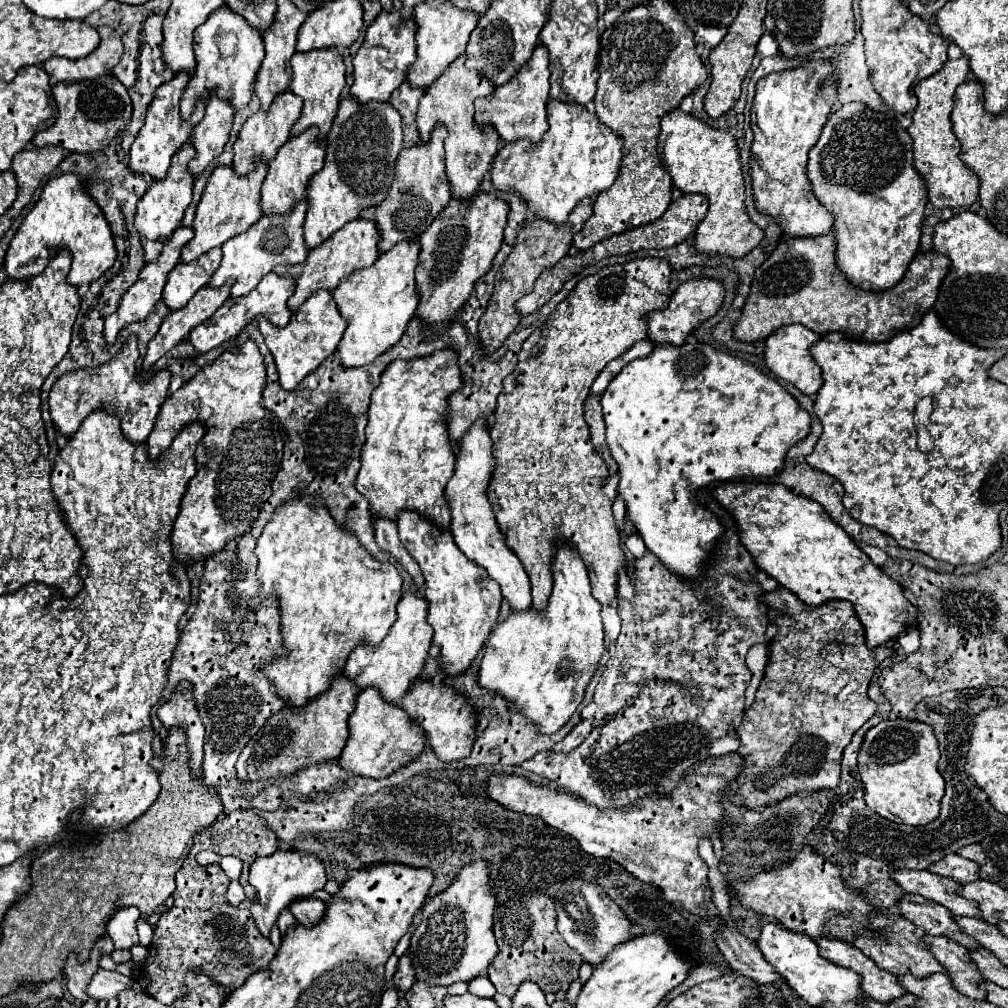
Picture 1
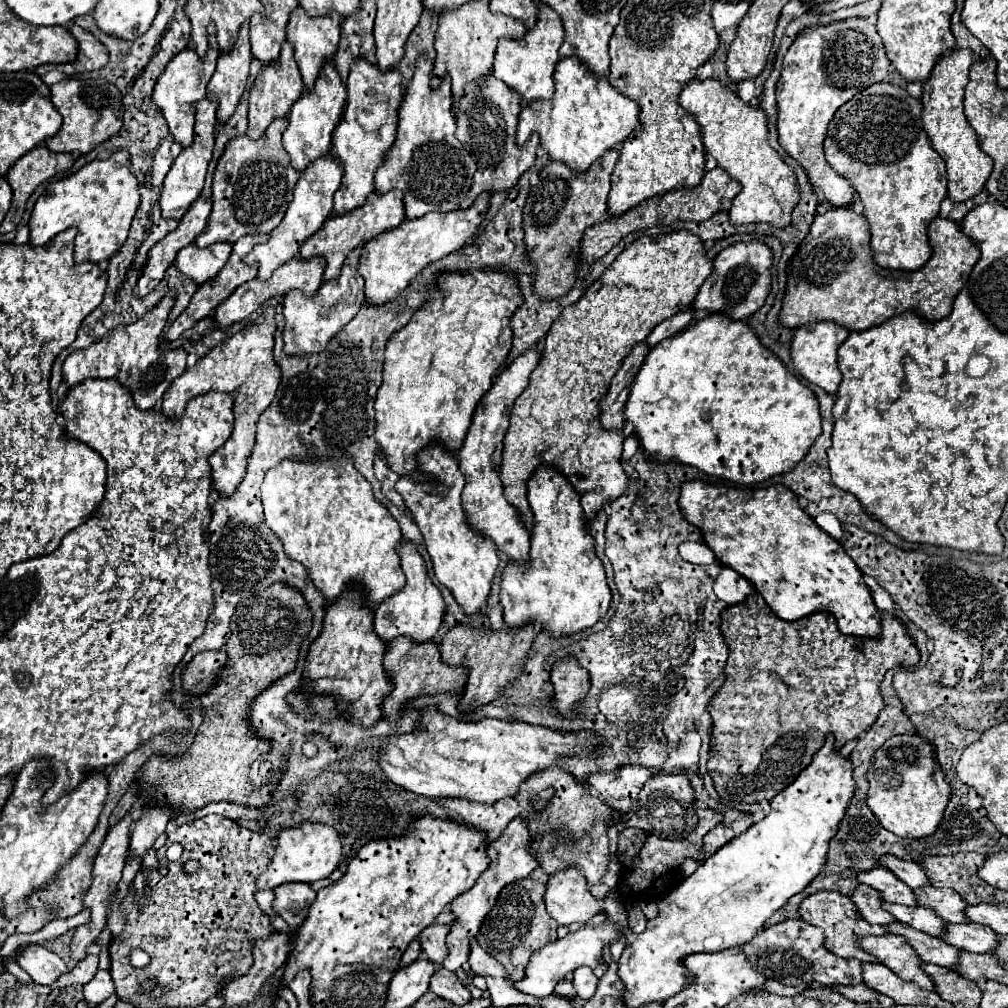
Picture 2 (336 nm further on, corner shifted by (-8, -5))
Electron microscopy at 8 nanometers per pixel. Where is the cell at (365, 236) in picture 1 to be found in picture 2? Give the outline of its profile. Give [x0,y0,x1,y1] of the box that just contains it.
[300,190,404,282]

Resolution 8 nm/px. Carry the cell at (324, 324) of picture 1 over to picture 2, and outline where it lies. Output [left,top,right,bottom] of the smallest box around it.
[284,246,364,354]

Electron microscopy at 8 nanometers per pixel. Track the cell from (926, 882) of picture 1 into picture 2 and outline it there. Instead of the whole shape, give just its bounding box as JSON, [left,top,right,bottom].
[858,866,916,906]

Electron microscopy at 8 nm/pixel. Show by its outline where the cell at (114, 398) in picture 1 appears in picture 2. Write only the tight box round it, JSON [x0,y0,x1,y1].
[64,294,186,410]

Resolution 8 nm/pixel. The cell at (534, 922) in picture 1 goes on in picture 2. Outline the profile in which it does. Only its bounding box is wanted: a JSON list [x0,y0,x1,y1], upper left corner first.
[476,878,558,982]

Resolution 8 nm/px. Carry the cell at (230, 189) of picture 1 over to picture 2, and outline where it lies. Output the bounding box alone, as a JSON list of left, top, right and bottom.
[196,118,298,246]

